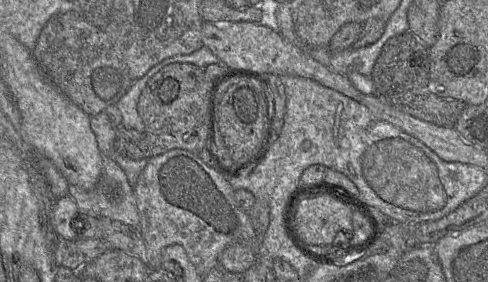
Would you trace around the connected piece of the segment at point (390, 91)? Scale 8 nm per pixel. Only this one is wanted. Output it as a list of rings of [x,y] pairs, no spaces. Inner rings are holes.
[[[408,31],[390,38],[384,44],[370,77],[375,84],[376,95],[397,110],[438,126],[455,127],[468,105],[431,91],[429,69],[429,47]]]

